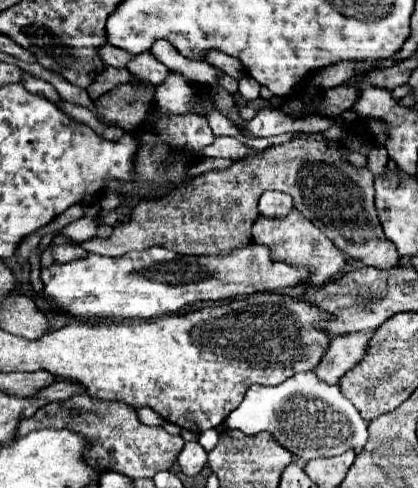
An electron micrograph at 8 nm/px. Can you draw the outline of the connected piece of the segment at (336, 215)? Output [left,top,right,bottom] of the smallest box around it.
[75,138,400,268]

